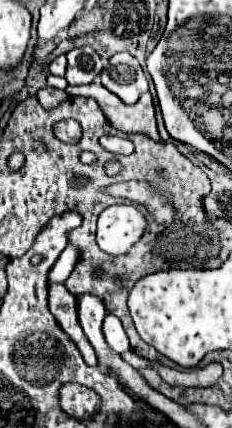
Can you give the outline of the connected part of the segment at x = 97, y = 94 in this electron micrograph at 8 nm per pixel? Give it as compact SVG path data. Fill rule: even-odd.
M100 82L84 84L84 86L68 86L66 88L68 96L90 96L94 98L102 108L106 118L124 134L146 134L154 140L158 138L156 130L156 118L154 118L154 104L150 92L142 94L140 100L132 106L126 106L124 102L118 100L116 94L106 90Z

